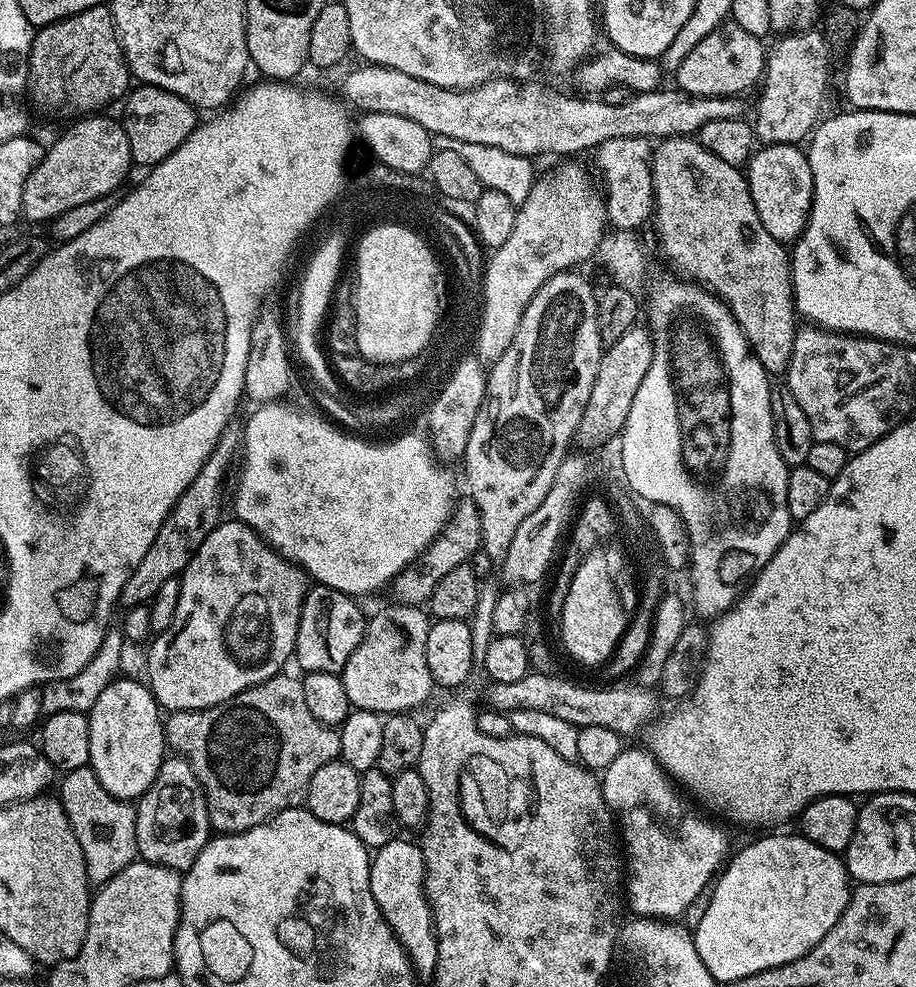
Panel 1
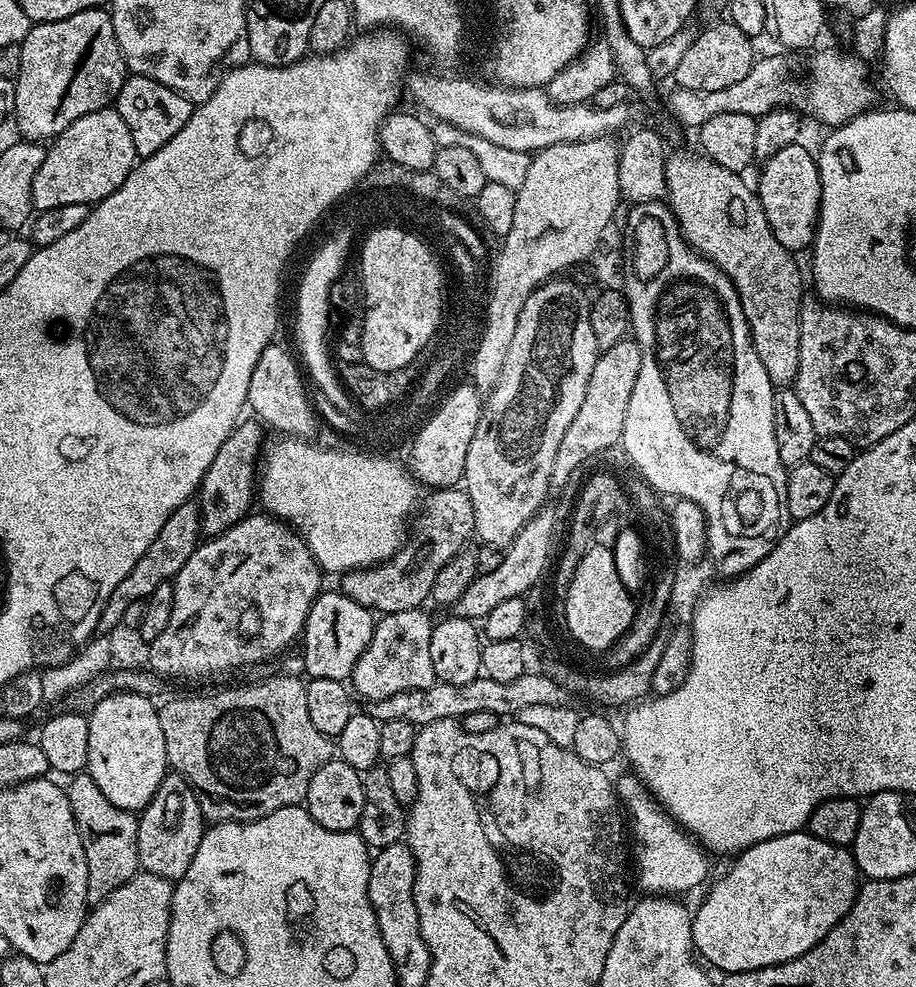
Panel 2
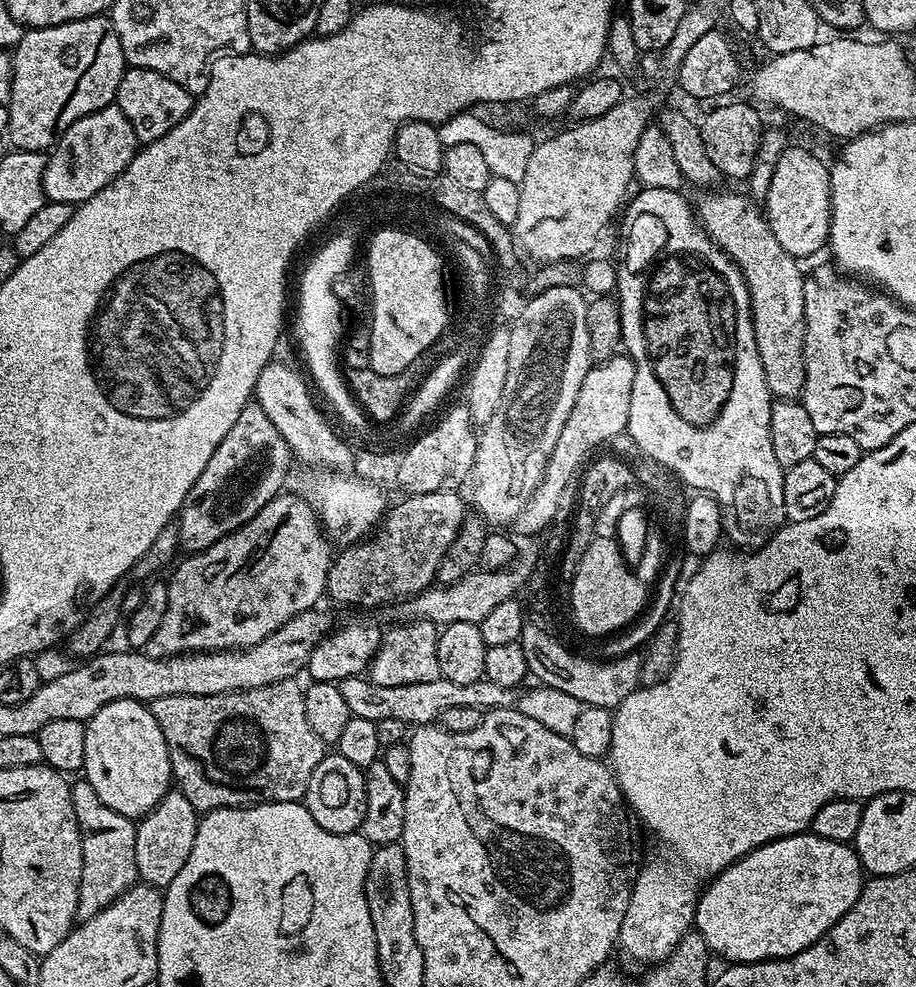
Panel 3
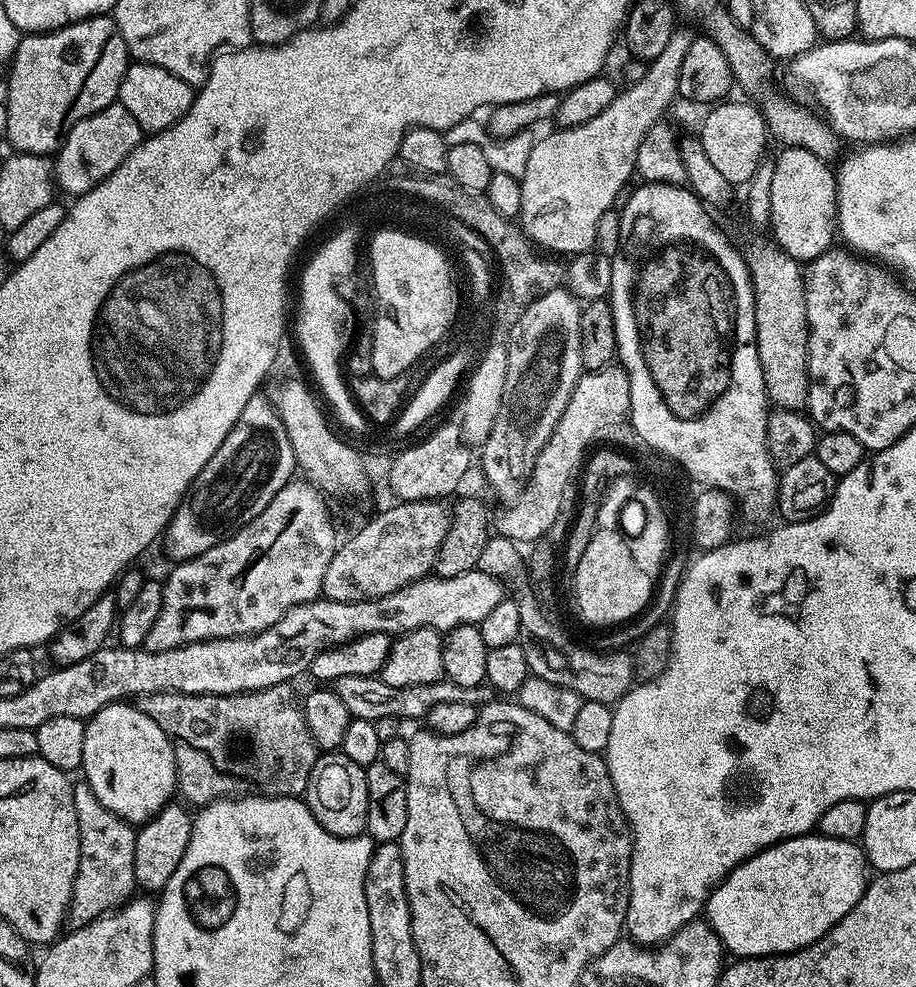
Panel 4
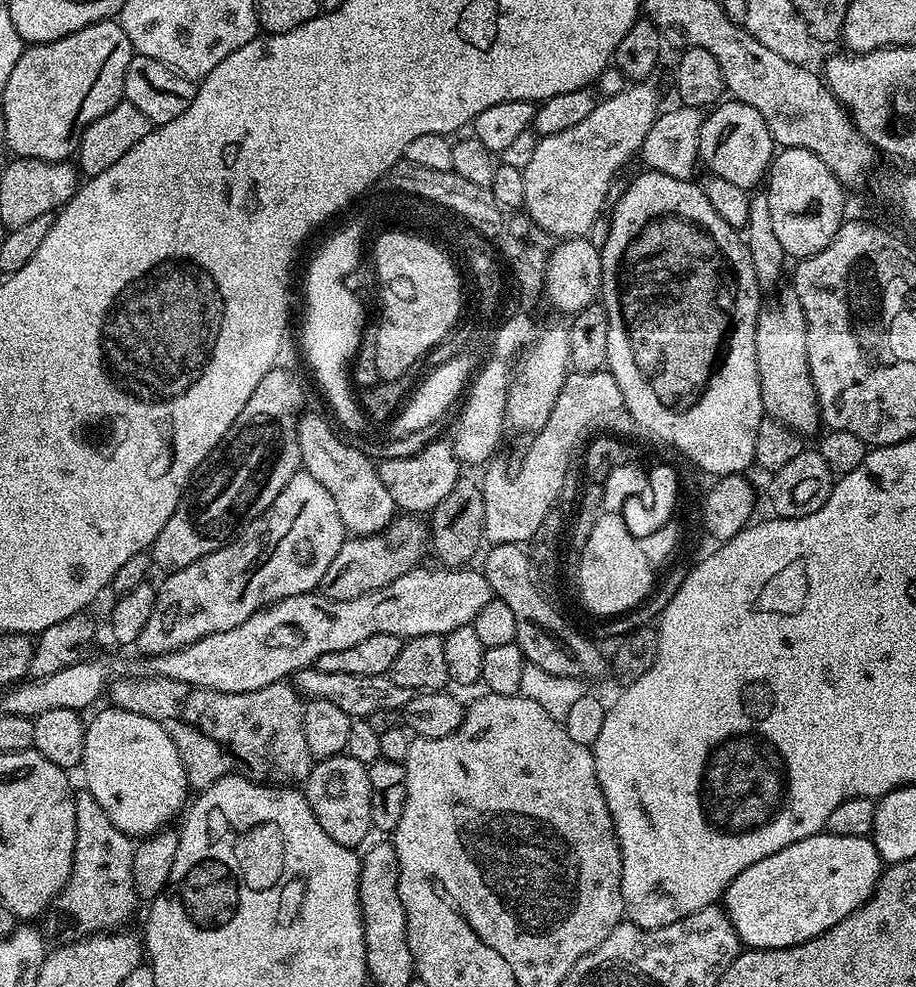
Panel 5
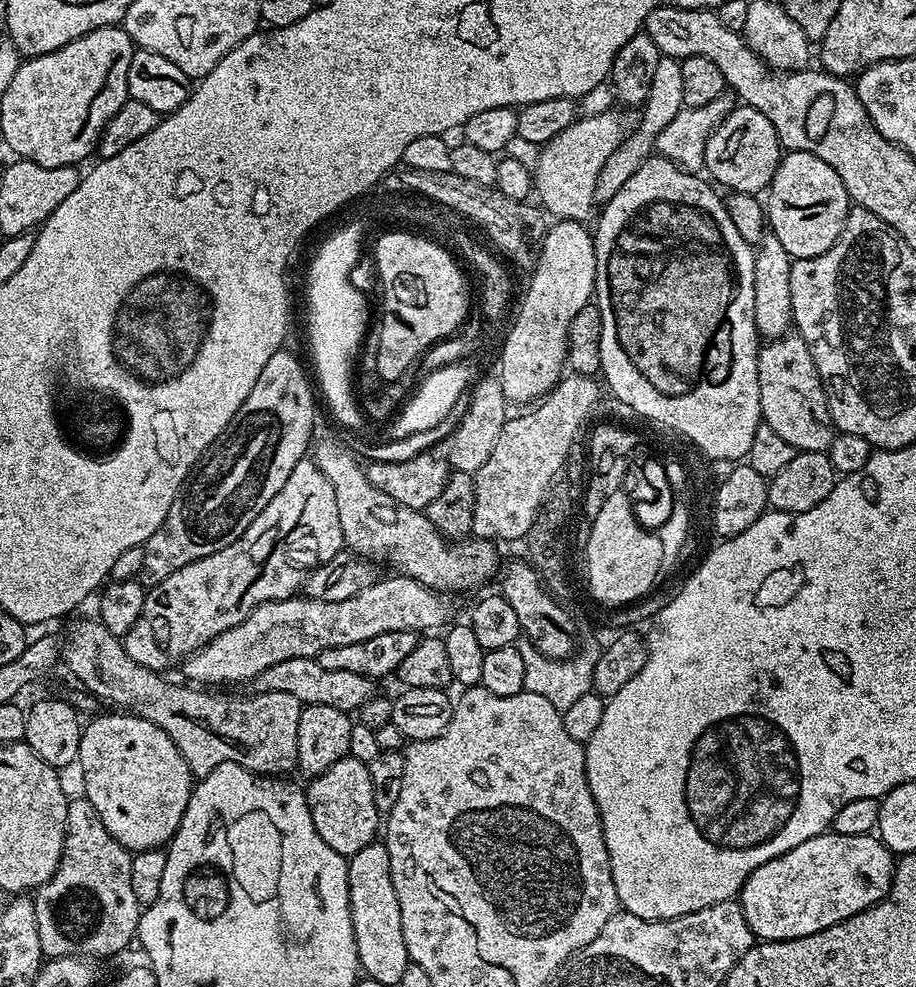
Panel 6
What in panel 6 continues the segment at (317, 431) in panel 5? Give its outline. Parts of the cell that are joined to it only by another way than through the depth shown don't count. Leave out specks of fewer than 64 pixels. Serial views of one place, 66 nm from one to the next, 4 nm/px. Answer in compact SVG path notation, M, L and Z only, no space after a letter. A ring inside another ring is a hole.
M332 440L318 444L314 448L314 459L322 474L330 478L330 486L334 486L344 543L355 555L373 562L385 560L392 567L389 569L414 578L422 586L441 594L472 592L487 580L497 579L502 559L496 553L497 545L493 541L465 538L456 543L449 542L423 511L394 502L394 498L382 494L382 490L372 485L365 465L359 459L356 461L342 445Z

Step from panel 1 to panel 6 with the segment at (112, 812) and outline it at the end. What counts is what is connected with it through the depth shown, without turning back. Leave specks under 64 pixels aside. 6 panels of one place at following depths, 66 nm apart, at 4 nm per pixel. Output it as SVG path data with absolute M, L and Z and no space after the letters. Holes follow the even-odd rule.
M87 798L69 800L66 814L66 838L64 849L60 855L54 874L41 886L35 889L32 905L34 918L38 920L38 942L40 951L45 957L53 956L112 956L120 952L128 943L137 939L136 928L140 925L142 905L134 898L134 890L130 883L130 862L133 853L123 848L102 826L102 818L98 818L98 810Z

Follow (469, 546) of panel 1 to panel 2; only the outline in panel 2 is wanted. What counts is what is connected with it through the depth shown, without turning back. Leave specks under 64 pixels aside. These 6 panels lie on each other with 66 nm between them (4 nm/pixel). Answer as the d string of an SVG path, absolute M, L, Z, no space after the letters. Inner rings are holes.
M463 487L437 488L427 494L428 501L425 504L423 501L422 511L415 517L414 531L400 545L399 550L381 564L343 573L339 577L339 591L345 592L347 596L354 598L354 602L372 609L376 614L420 608L423 600L427 601L431 597L438 570L442 570L442 566L446 566L450 558L464 551L473 539L476 527L474 506L470 506L470 498Z

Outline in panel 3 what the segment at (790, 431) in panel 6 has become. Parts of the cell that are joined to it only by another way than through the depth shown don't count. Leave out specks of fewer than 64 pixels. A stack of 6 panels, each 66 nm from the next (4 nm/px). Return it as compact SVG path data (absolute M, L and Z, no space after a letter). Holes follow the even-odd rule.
M708 190L703 193L704 196L700 200L700 205L695 205L694 211L699 219L700 225L704 227L704 231L712 237L713 242L727 254L732 261L739 267L741 274L744 275L744 281L748 287L748 297L750 298L750 306L752 307L752 325L754 326L754 338L756 339L756 349L758 350L758 358L762 362L762 374L769 392L772 393L776 400L795 400L804 391L804 379L806 378L806 362L804 361L804 335L806 334L806 322L804 321L804 278L805 273L800 272L801 261L797 257L791 256L786 250L782 250L778 238L774 238L774 234L768 225L767 215L747 195L739 196L736 192L716 192L720 190Z

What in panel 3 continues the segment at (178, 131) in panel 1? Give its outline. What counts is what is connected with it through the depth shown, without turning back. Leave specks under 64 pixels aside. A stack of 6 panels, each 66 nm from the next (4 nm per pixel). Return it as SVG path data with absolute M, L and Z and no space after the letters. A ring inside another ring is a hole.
M128 66L122 74L122 82L118 82L114 103L120 107L122 114L126 114L126 118L130 118L137 141L145 145L162 138L162 134L170 134L170 130L174 130L174 126L190 114L194 96L178 86L178 82L166 78L166 74L158 74L158 70Z

